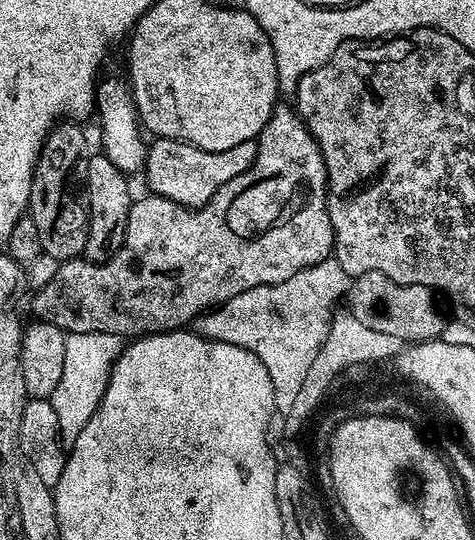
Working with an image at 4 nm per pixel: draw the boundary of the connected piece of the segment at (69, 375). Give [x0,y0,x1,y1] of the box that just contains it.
[51,333,123,441]

